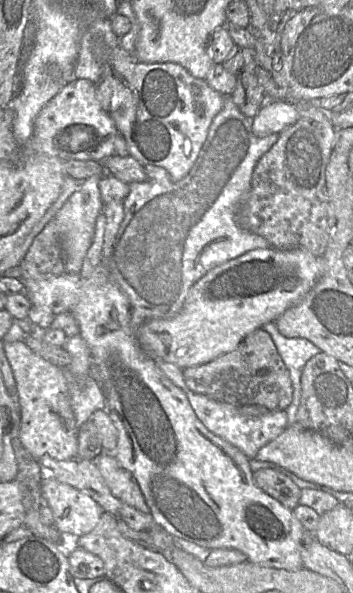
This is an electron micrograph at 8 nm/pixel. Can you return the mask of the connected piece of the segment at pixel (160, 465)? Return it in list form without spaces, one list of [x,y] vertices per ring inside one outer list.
[[[123,201],[105,204],[103,213],[106,216],[103,259],[89,278],[63,273],[48,280],[26,280],[23,292],[32,306],[46,309],[53,315],[68,312],[76,319],[79,335],[90,350],[91,374],[105,397],[103,410],[117,430],[117,446],[113,456],[137,482],[154,522],[175,538],[210,550],[235,549],[245,554],[248,561],[264,567],[287,571],[302,569],[301,551],[310,533],[294,516],[293,510],[284,507],[255,485],[250,459],[203,425],[183,390],[174,385],[157,362],[140,347],[130,325],[129,299],[110,279],[106,267],[106,260],[111,255],[116,234],[124,219]]]

